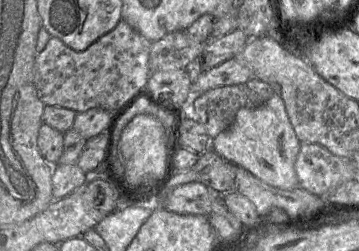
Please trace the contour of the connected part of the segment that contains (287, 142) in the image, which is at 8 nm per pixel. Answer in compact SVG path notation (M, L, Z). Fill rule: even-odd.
M277 93L258 107L241 108L229 127L211 139L211 148L223 159L283 190L299 187L295 162L300 147L301 142L289 120L284 101Z

